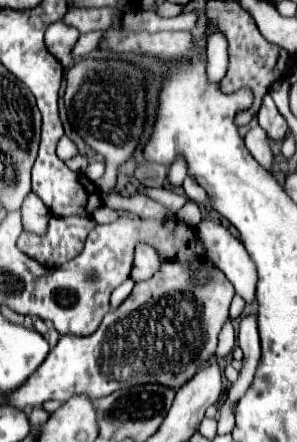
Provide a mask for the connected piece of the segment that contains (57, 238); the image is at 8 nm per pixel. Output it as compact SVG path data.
M51 217L45 237L21 233L17 247L43 267L59 267L81 253L87 233L95 225L93 219L83 217Z

